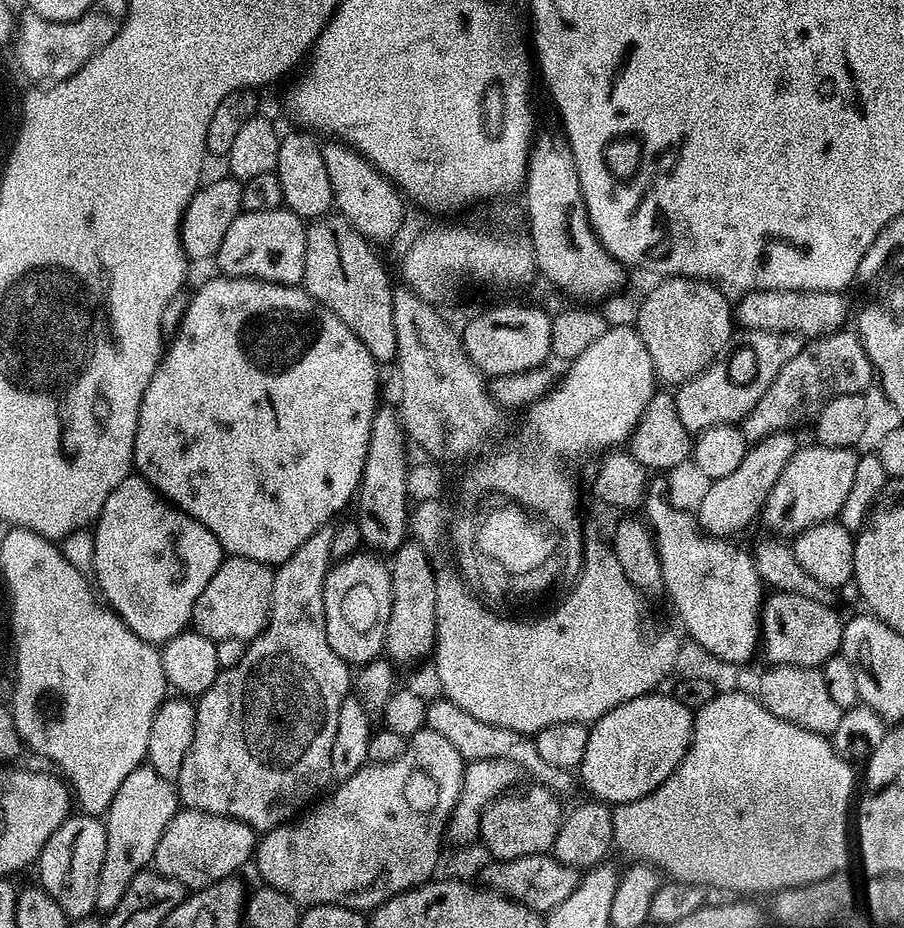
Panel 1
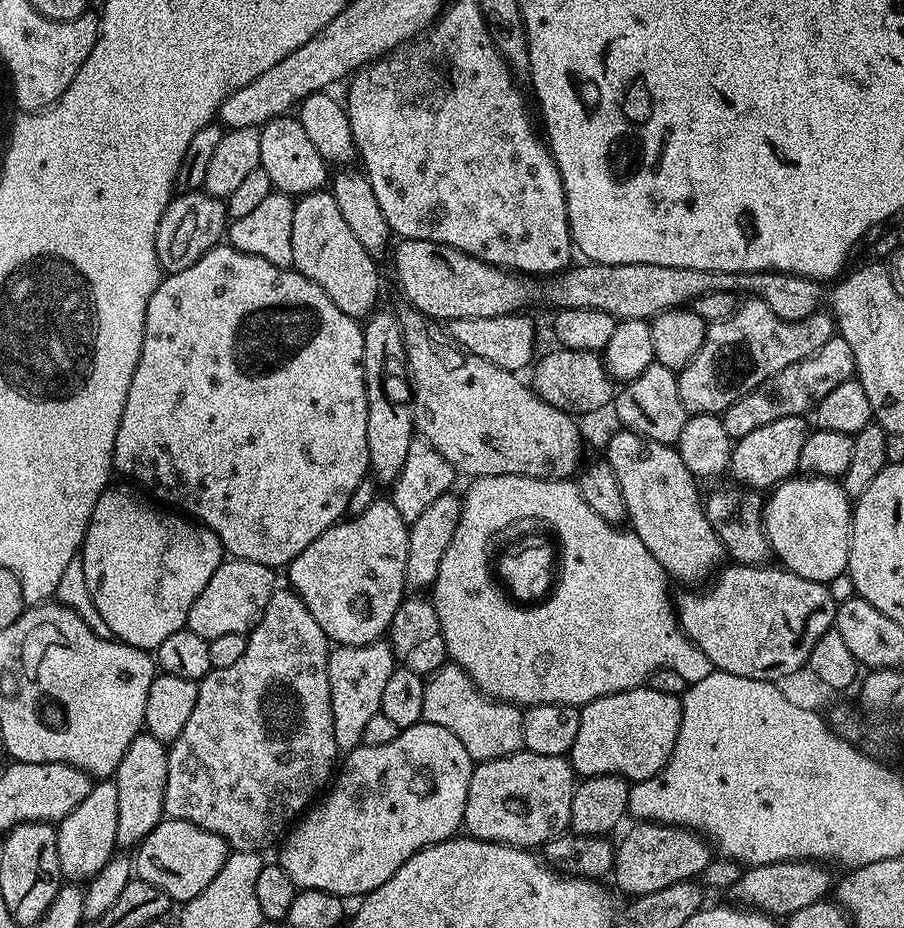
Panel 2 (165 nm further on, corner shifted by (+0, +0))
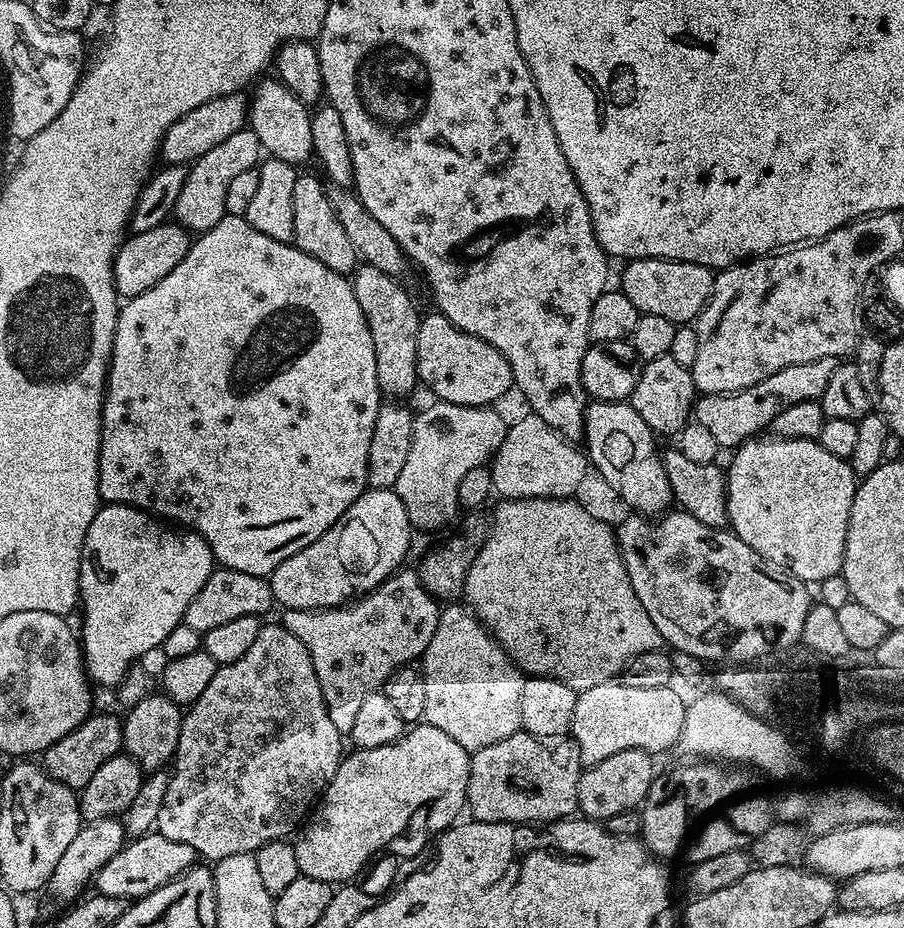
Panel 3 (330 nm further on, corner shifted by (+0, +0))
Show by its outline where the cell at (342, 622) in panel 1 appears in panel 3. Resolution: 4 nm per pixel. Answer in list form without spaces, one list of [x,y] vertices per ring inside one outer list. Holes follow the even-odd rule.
[[[368,488],[348,507],[346,514],[322,534],[310,546],[298,550],[286,562],[272,571],[272,599],[284,608],[339,608],[368,592],[373,592],[379,584],[389,580],[405,567],[408,547],[412,544],[414,529],[407,517],[406,506],[396,491],[390,488]]]

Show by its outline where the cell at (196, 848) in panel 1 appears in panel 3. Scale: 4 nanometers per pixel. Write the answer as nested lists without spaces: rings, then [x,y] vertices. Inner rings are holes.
[[[153,830],[146,836],[129,839],[124,849],[114,854],[114,858],[110,858],[110,862],[106,862],[102,870],[98,870],[94,888],[99,895],[122,898],[125,902],[131,902],[166,886],[166,882],[178,878],[183,872],[190,871],[197,860],[196,851],[190,846],[174,842],[171,838],[166,838],[162,833]]]

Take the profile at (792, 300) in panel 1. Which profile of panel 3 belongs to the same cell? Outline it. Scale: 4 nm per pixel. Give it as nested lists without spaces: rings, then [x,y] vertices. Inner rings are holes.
[[[638,258],[623,265],[619,291],[634,302],[641,314],[658,314],[658,318],[670,318],[677,326],[688,326],[700,315],[700,311],[712,297],[716,277],[713,269],[681,260],[663,260],[662,258]]]

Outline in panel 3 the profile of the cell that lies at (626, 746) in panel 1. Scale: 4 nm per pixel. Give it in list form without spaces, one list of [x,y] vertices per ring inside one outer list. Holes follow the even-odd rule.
[[[609,682],[590,686],[590,690],[579,693],[574,702],[570,736],[578,746],[581,765],[591,766],[602,762],[602,758],[610,758],[610,754],[618,754],[618,750],[642,750],[649,754],[657,754],[656,752],[664,752],[667,748],[675,749],[682,734],[686,700],[683,700],[674,689],[675,687],[669,686],[658,690],[638,690],[635,686]]]

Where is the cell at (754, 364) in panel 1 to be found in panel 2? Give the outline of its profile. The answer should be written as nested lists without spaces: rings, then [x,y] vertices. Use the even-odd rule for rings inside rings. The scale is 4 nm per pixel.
[[[748,298],[737,307],[730,318],[718,320],[707,325],[704,341],[698,354],[689,364],[679,369],[678,394],[682,394],[682,406],[690,414],[706,415],[708,413],[723,414],[738,398],[750,394],[766,378],[778,374],[778,370],[786,370],[794,362],[812,356],[834,335],[834,321],[827,311],[817,310],[814,315],[798,322],[786,322],[766,306],[759,298]]]

